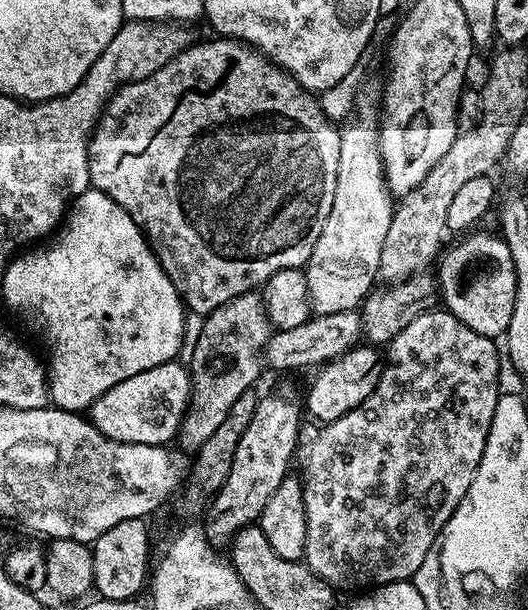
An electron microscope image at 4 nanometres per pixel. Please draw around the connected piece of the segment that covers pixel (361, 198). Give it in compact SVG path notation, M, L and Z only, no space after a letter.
M365 94L356 98L353 124L343 125L338 150L338 182L334 186L334 206L330 206L330 218L326 218L326 226L322 226L322 234L318 234L318 242L314 242L314 250L310 254L304 268L308 297L315 315L338 314L339 311L359 309L366 297L373 291L378 277L379 259L382 255L382 244L394 209L394 197L388 191L388 181L384 179L384 162L380 154L380 133L378 131L378 104Z

